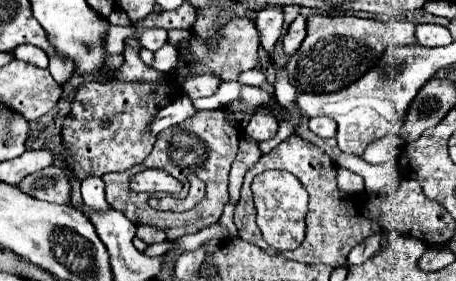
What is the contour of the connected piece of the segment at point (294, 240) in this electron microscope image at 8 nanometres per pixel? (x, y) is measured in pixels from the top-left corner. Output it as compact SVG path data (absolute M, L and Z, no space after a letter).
M268 170L254 178L252 182L254 204L258 210L258 226L264 240L274 248L298 248L306 232L306 212L308 212L308 192L304 186L286 170Z

